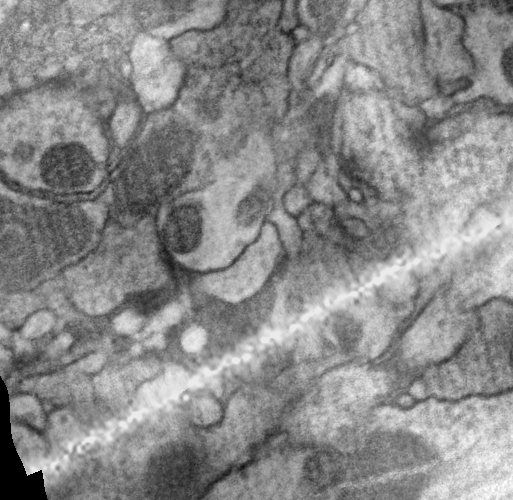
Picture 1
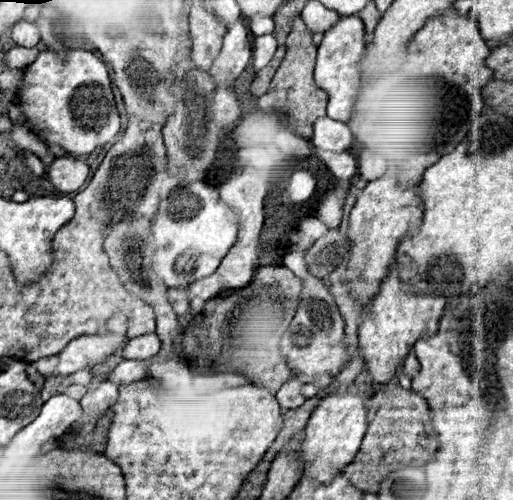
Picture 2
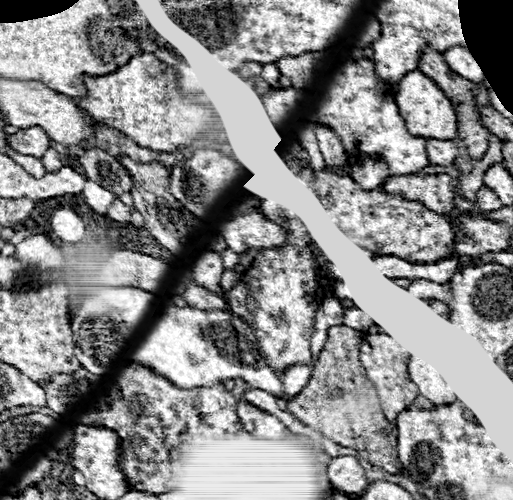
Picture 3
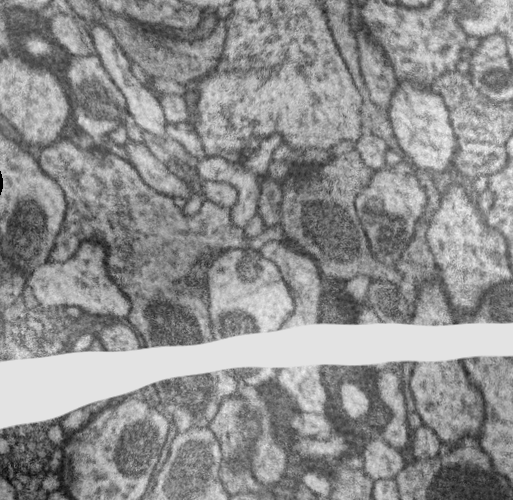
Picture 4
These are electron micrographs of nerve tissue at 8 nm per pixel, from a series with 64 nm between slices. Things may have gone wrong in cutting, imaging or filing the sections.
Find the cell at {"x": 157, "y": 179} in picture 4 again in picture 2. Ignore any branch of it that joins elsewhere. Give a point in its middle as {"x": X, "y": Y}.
{"x": 86, "y": 351}

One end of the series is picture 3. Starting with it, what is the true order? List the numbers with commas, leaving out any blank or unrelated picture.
3, 1, 4, 2

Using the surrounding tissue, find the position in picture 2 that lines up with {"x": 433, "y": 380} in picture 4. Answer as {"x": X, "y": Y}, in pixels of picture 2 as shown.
{"x": 373, "y": 219}

